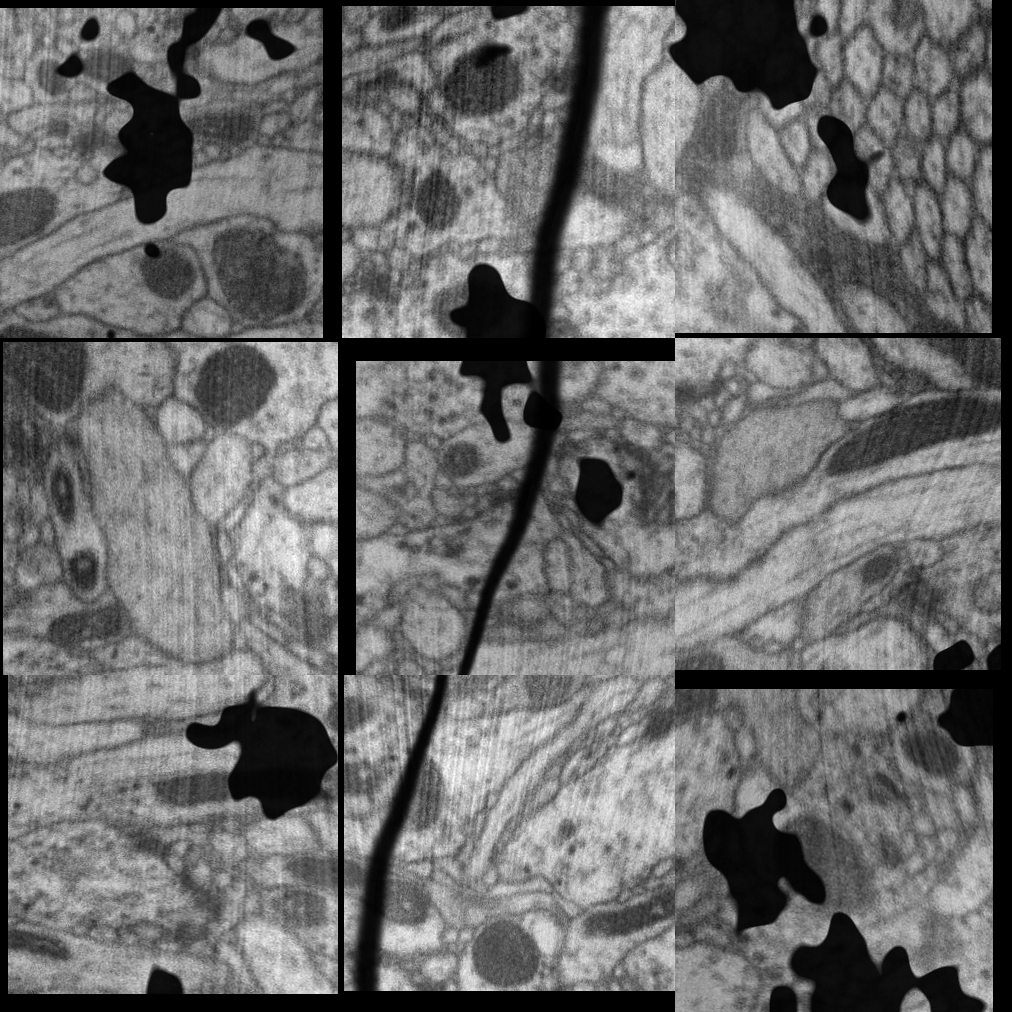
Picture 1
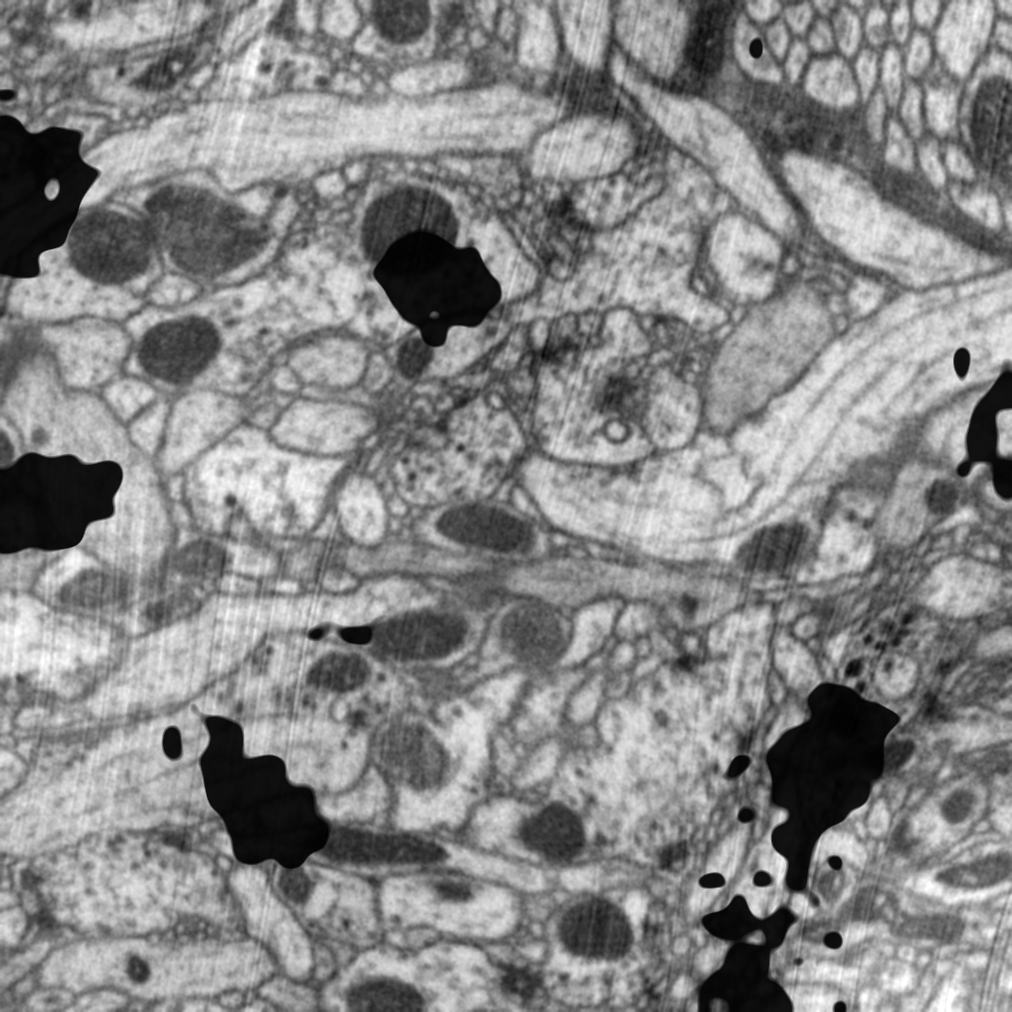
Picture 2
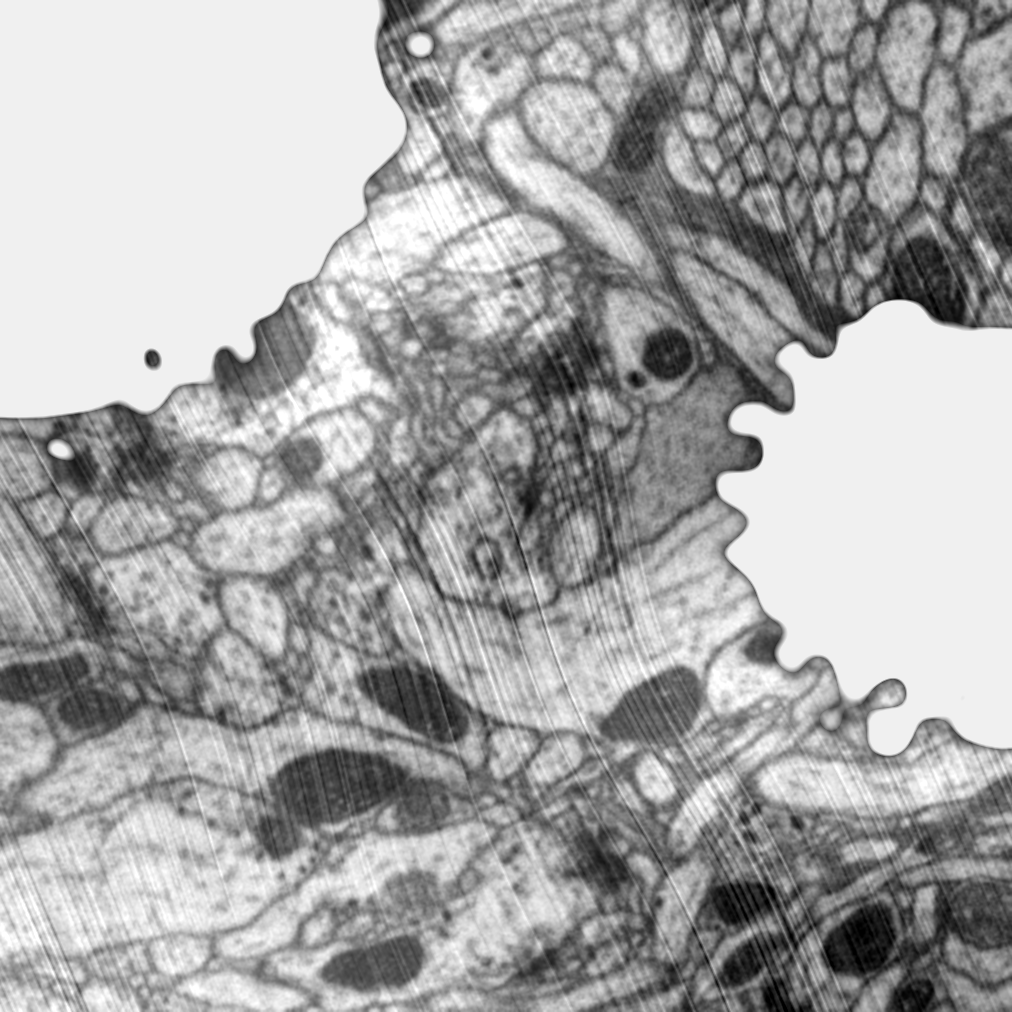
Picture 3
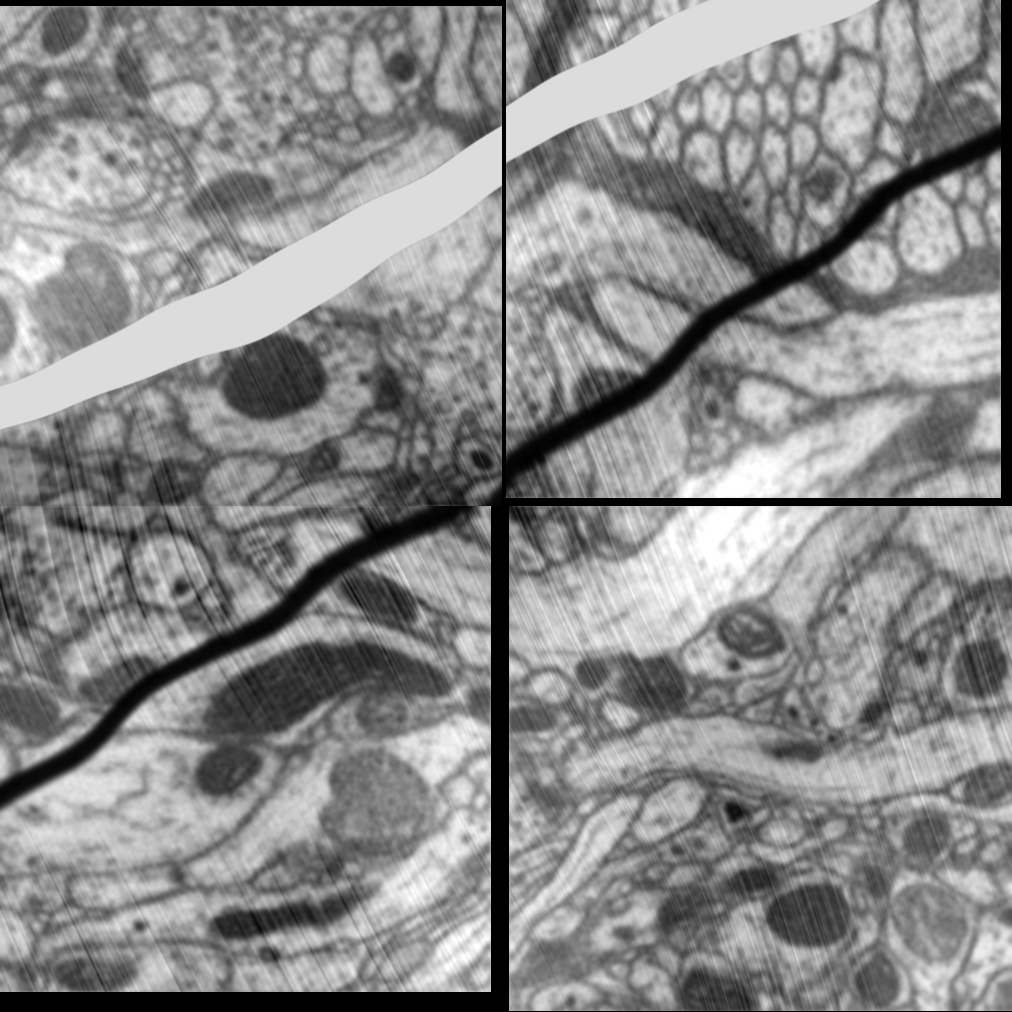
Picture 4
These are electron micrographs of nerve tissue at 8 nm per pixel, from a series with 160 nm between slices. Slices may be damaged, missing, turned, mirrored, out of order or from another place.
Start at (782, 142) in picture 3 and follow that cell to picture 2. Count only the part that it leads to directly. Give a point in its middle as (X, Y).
(847, 25)

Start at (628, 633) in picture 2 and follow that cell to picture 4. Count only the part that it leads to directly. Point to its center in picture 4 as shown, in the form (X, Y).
(551, 689)

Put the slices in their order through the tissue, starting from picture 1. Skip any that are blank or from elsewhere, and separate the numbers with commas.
1, 2, 3, 4

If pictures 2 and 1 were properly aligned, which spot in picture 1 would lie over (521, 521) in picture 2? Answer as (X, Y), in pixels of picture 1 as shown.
(569, 616)

